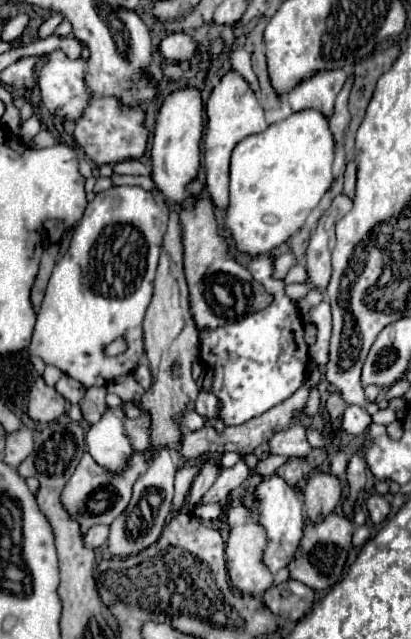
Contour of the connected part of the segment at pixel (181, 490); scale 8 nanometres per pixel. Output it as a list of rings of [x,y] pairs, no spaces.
[[[183,467],[177,471],[177,475],[175,475],[175,497],[173,497],[173,509],[175,511],[179,511],[183,507],[195,473],[197,473],[195,467]]]

